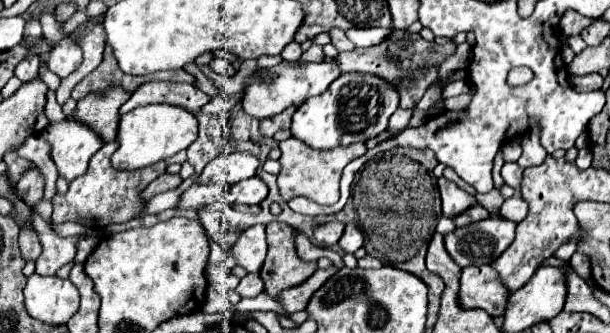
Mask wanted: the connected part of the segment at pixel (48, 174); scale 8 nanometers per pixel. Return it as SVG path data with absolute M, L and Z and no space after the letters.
M37 133L37 135L31 135L25 145L17 151L19 157L25 157L25 159L31 159L35 161L35 165L39 167L39 171L43 173L43 179L45 179L45 199L47 201L53 201L53 197L57 195L57 169L49 157L49 145L47 141L43 141L43 137Z

